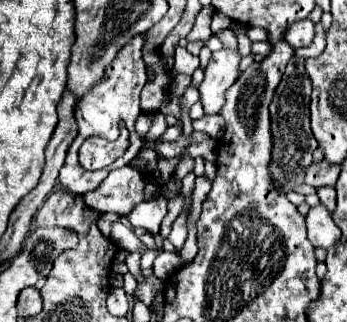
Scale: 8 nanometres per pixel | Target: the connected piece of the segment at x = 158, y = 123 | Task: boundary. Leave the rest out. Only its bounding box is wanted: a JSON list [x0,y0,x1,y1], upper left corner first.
[144,112,168,147]

